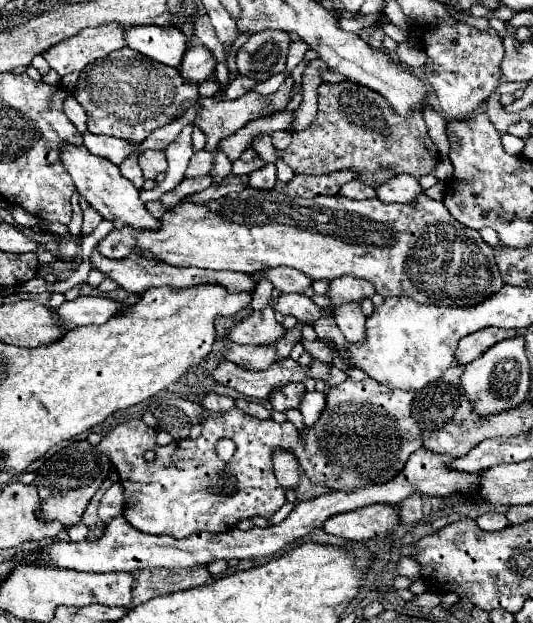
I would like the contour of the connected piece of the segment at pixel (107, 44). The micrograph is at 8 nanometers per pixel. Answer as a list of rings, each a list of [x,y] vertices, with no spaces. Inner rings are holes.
[[[113,22],[97,28],[83,28],[79,34],[59,42],[43,56],[53,70],[61,76],[83,70],[87,64],[121,50],[125,44],[125,26],[115,26]]]

